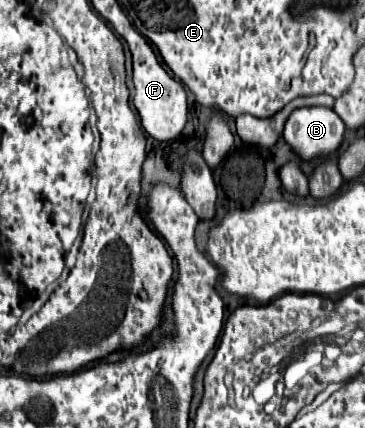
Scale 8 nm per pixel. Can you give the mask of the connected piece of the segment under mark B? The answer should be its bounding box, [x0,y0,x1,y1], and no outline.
[284,106,346,160]

